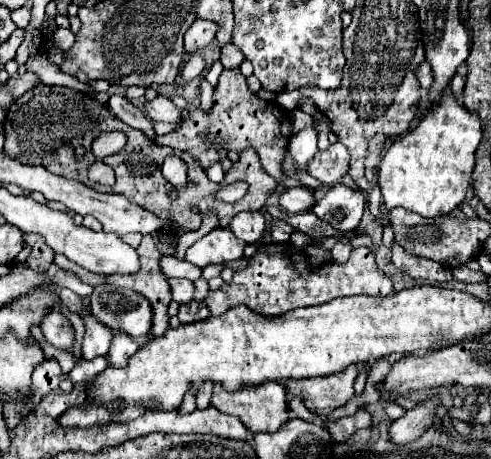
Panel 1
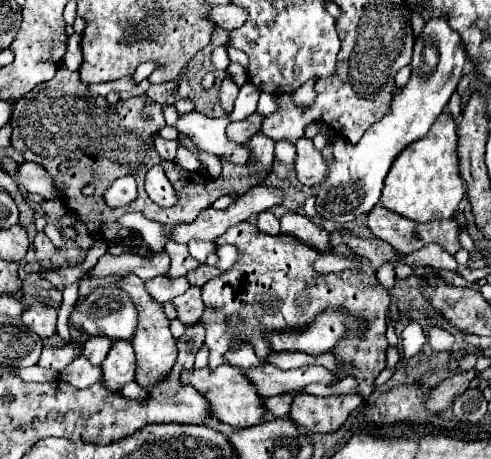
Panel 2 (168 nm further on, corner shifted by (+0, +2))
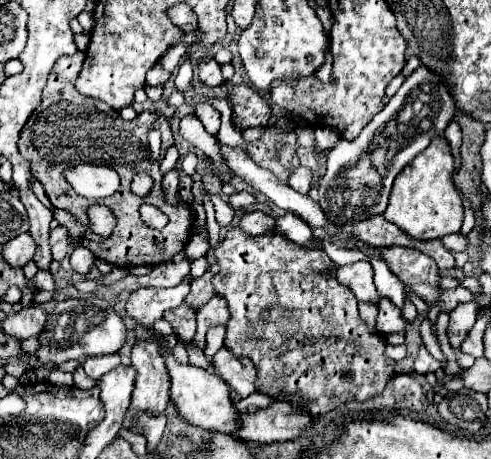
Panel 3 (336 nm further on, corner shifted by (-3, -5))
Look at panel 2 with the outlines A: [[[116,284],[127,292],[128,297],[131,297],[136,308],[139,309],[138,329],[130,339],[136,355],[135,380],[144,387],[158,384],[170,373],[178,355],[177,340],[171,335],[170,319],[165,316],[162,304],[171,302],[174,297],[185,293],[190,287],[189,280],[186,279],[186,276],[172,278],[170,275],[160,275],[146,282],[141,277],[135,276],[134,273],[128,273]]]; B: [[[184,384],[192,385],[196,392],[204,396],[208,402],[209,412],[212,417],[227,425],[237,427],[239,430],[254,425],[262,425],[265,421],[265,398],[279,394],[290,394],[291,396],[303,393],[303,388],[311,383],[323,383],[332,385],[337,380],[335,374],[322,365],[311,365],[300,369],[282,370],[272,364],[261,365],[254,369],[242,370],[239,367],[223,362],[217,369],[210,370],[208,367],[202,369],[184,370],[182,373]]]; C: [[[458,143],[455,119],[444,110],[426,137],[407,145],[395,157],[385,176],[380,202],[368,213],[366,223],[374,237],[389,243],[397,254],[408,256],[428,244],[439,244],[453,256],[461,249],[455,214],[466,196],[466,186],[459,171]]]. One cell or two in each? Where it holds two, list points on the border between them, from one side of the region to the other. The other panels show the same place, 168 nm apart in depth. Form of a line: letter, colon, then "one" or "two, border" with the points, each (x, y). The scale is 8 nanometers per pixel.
A: two, border (146, 282), (144, 287), (149, 295), (161, 304)
B: two, border (244, 370), (246, 377), (264, 398)
C: two, border (379, 203), (390, 210), (394, 210), (419, 222), (454, 216)

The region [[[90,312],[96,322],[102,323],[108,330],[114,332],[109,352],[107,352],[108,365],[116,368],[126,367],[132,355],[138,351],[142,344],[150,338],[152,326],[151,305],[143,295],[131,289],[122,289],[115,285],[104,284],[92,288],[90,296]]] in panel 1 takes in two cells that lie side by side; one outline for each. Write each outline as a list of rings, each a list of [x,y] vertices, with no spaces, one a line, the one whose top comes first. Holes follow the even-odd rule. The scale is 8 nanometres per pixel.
[[[104,284],[92,288],[89,299],[89,311],[96,322],[111,332],[120,331],[141,345],[150,338],[152,309],[143,295],[131,289]]]
[[[116,331],[113,334],[109,352],[107,352],[108,365],[116,368],[126,367],[132,355],[138,351],[141,344],[135,341],[131,336]]]

